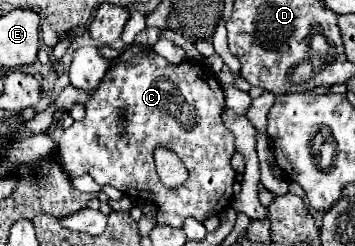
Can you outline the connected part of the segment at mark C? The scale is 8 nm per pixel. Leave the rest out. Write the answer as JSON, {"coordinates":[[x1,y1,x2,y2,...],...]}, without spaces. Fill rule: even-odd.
{"coordinates":[[144,52,134,56,130,62,116,64,112,70,106,72,98,90,86,104,86,118,82,122,74,122,70,128,64,130,58,142,60,164,64,164,70,178,88,172,100,186,112,184,130,198,158,204,160,206,158,224,182,228,182,222,188,216,202,222,210,216,216,216,220,210,224,210,230,204,232,184,236,180,236,172,230,166,230,158,236,152,234,136,222,122,222,110,224,110,224,92,210,70,188,60,180,64,170,64,166,58,154,52],[116,110,126,110,128,116,128,128,124,136,118,136,118,126,110,118],[156,146,166,146,174,150,186,164,190,178,182,186,166,188,158,180,154,160,152,160,152,152]]}

